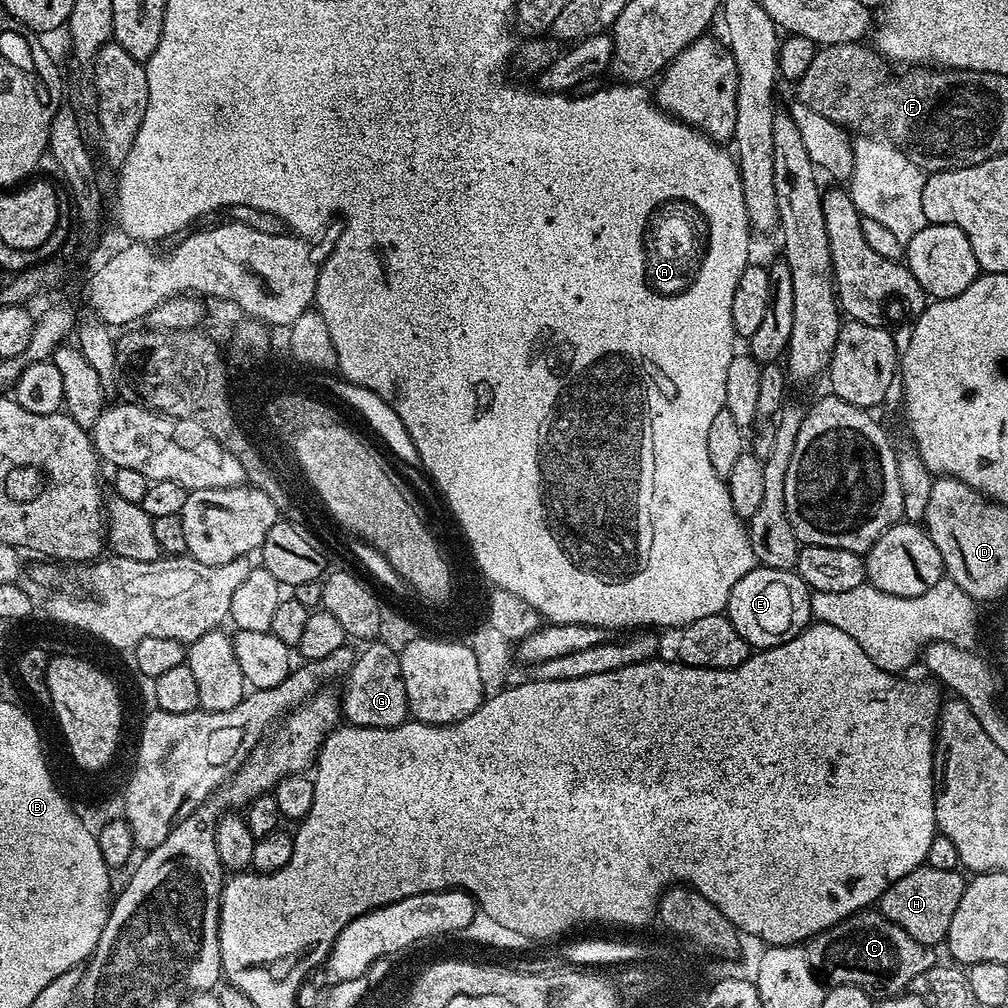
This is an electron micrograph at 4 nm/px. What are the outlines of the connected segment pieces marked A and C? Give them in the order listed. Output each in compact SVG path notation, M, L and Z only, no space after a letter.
M664 196L648 208L644 224L640 224L640 272L644 275L644 288L660 300L676 300L688 296L708 264L712 252L712 216L688 200L688 196Z
M861 910L839 920L825 932L812 937L806 944L809 966L825 985L841 984L842 986L858 986L869 994L887 998L903 993L918 978L918 974L926 974L936 963L936 956L929 945L918 942L902 930L894 922L890 922L879 910Z

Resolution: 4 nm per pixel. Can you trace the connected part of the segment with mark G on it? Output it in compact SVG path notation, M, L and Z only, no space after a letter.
M381 642L369 643L365 648L368 649L357 655L351 670L346 673L348 685L344 688L344 696L342 695L343 719L353 728L396 728L399 724L405 723L410 716L406 686L402 682L399 655Z

